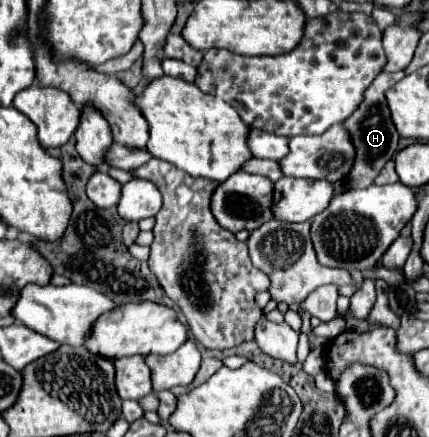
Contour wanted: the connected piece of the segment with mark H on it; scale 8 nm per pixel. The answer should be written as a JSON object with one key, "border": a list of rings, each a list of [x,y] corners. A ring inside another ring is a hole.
{"border":[[[404,71],[398,73],[380,73],[374,83],[364,91],[364,101],[358,105],[358,109],[350,115],[350,119],[346,119],[346,123],[342,123],[346,127],[346,131],[350,133],[350,139],[354,143],[356,149],[356,157],[354,157],[354,167],[350,169],[350,175],[346,179],[346,187],[348,189],[364,189],[368,185],[374,183],[374,179],[378,177],[380,169],[394,157],[396,149],[398,149],[398,141],[400,135],[390,119],[390,111],[386,107],[386,91],[404,77]]]}

